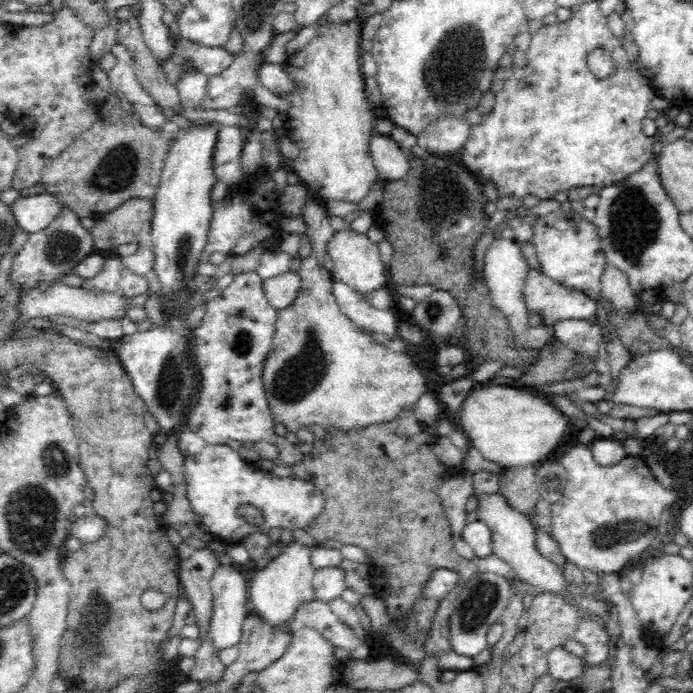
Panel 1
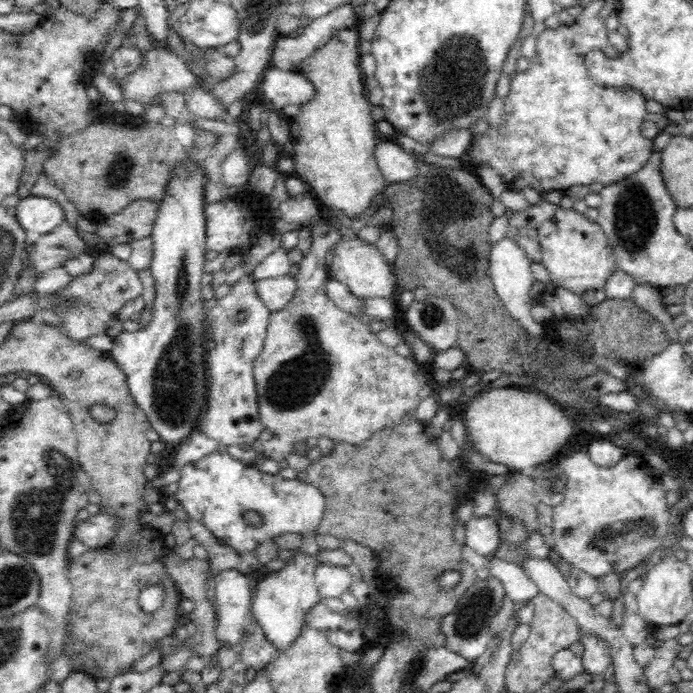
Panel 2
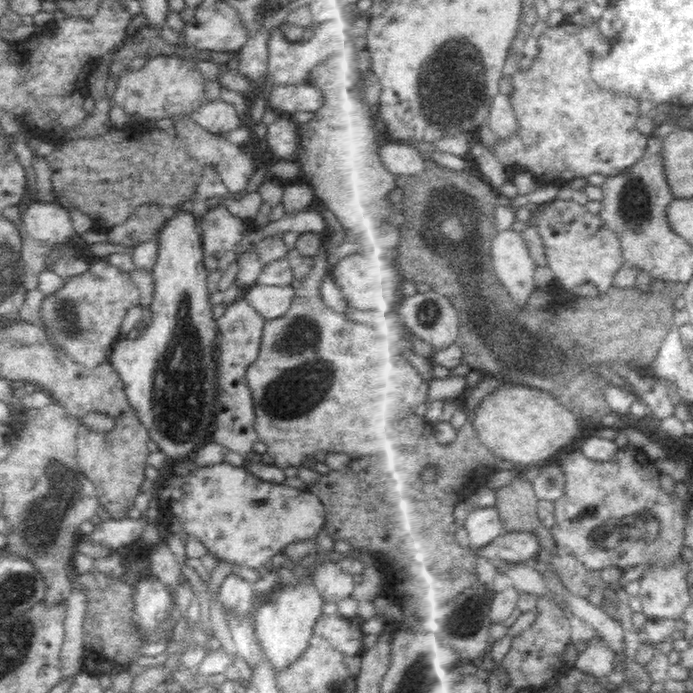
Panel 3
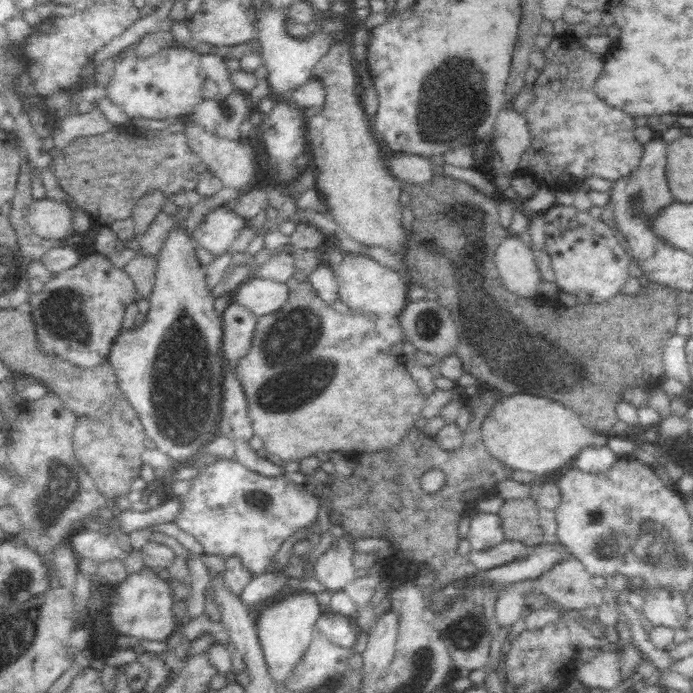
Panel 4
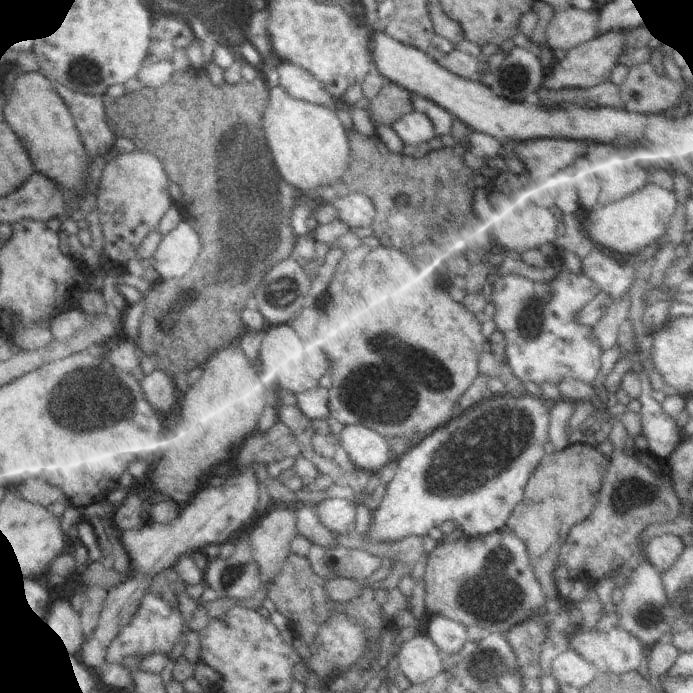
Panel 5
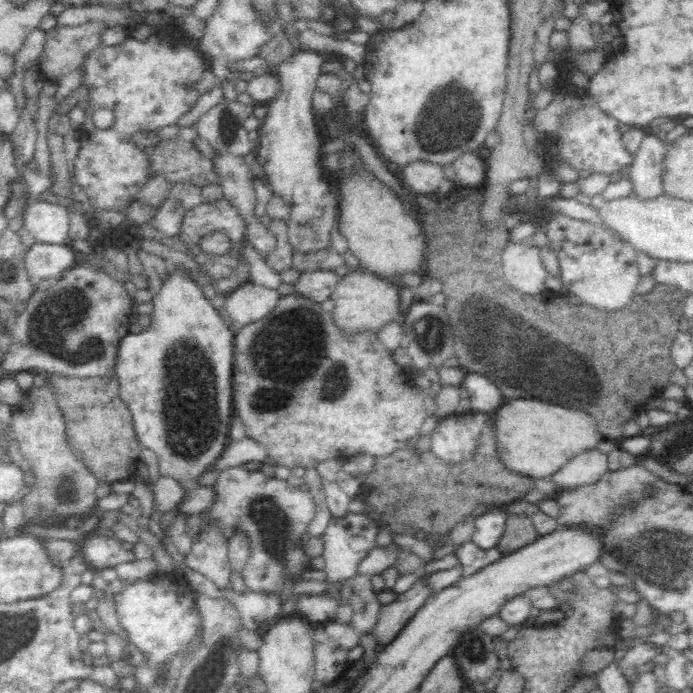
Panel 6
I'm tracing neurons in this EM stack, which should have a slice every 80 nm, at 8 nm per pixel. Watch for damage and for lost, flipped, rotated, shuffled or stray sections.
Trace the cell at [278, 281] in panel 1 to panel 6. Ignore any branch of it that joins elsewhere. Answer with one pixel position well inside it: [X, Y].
[249, 303]

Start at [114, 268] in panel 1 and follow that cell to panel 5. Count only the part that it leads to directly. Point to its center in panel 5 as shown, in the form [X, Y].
[488, 581]

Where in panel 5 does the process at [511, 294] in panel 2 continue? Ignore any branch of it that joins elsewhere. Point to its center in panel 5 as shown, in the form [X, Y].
[177, 251]

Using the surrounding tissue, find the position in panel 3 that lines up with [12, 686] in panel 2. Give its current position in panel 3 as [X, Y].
[13, 692]

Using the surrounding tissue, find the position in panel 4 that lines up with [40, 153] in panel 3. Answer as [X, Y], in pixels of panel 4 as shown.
[39, 146]

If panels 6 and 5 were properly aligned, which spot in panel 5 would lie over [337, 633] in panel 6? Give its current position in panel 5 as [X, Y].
[590, 186]

